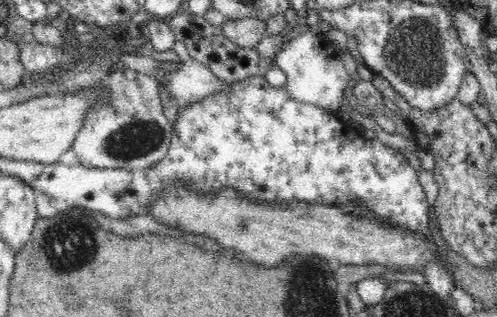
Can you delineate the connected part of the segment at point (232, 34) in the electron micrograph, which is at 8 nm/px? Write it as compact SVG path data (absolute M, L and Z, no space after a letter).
M245 18L240 20L228 19L221 25L223 34L236 42L238 47L255 48L258 42L267 35L266 22L258 18Z

